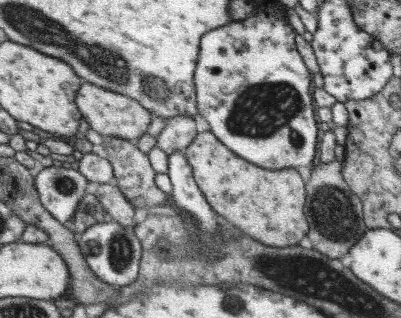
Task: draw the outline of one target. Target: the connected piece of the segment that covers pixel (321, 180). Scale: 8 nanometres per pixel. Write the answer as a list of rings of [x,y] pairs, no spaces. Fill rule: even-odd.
[[[333,159],[327,164],[317,164],[311,169],[311,176],[305,182],[305,218],[307,218],[307,236],[313,250],[330,259],[339,259],[366,232],[362,219],[362,204],[349,190],[340,174],[340,162]]]

